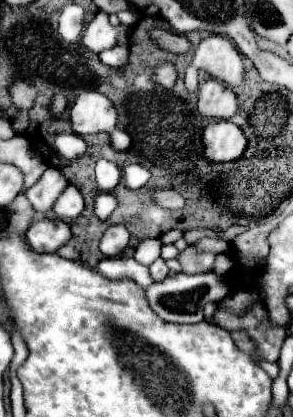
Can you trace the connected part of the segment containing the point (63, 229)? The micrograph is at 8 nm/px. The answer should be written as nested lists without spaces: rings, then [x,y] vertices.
[[[33,220],[25,232],[27,244],[35,252],[55,252],[59,246],[67,244],[71,238],[69,224],[63,220]]]

